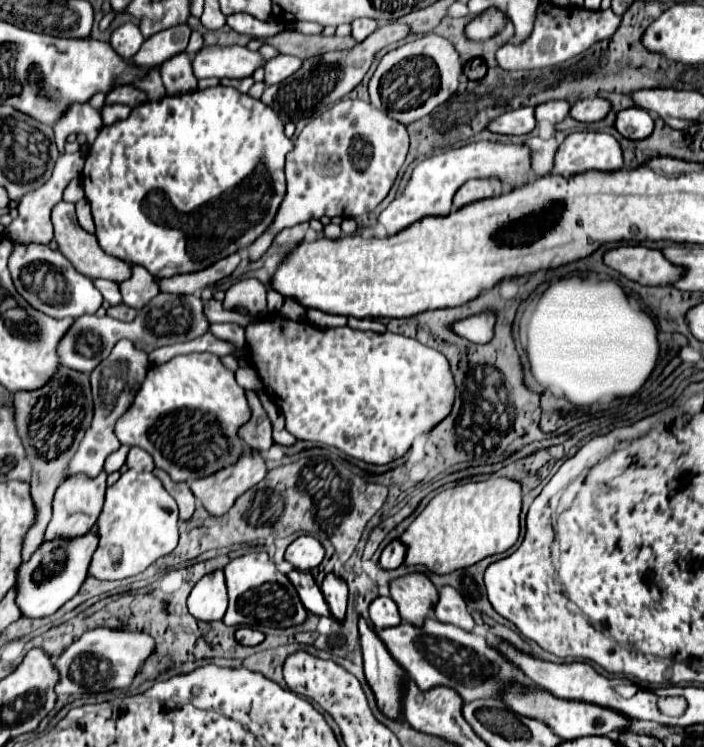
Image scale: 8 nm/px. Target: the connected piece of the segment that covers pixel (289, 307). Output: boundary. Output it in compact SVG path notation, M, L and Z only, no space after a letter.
M285 298L279 314L285 318L291 318L291 320L305 320L305 308L293 298Z

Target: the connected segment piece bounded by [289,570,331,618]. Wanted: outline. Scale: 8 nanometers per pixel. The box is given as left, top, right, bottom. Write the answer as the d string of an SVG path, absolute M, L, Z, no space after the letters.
M293 570L291 574L291 582L293 582L293 586L297 588L297 592L299 592L299 598L301 598L301 602L303 602L303 606L311 612L311 614L315 614L315 616L331 616L331 612L329 612L329 606L327 606L327 602L325 602L325 596L323 596L323 592L321 592L321 588L317 586L317 582L315 582L315 578L307 572L307 574L303 574L303 572L299 572L299 570Z

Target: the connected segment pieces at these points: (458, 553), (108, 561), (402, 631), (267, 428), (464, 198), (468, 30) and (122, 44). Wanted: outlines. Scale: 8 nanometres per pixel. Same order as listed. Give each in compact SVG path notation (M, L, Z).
M511 478L467 482L439 492L401 534L407 544L405 564L423 564L431 572L447 574L509 550L519 538L521 498L521 484Z
M127 470L117 484L107 488L105 506L97 522L99 546L91 560L89 576L121 580L143 572L157 558L175 550L179 540L179 512L175 498L163 488L153 472Z
M433 616L425 618L423 626L415 626L409 622L401 622L393 628L375 630L389 654L395 662L405 670L405 674L421 688L427 690L431 686L451 686L465 702L477 698L499 696L509 682L529 684L529 680L501 654L497 654L483 636L475 636L473 632L461 630L451 624L443 624Z
M253 390L245 392L247 394L247 402L251 406L251 418L249 422L243 424L243 428L239 428L239 436L245 440L245 444L249 448L255 448L255 450L269 450L269 446L273 444L273 438L271 438L271 422L257 398L257 394Z
M479 178L479 180L471 180L467 184L463 184L455 198L453 198L453 210L475 202L475 200L483 200L483 198L491 198L491 196L499 196L503 194L503 182L499 178Z
M491 6L489 10L481 12L465 26L465 36L473 42L485 42L495 34L499 34L507 26L507 22L509 22L509 16L503 10Z
M125 22L119 28L113 30L111 34L111 46L113 50L121 56L121 58L131 58L143 44L143 34L139 30L137 24L133 22Z

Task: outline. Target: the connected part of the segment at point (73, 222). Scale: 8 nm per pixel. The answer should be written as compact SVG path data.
M69 202L55 204L53 210L51 210L51 222L53 222L53 228L55 228L55 242L57 242L59 252L75 266L75 270L79 270L81 274L85 274L89 278L107 278L107 280L113 280L113 282L123 282L131 276L131 268L129 268L127 262L123 262L115 256L109 256L99 246L95 234L89 234L79 226L79 222L75 218L75 204L69 204Z

